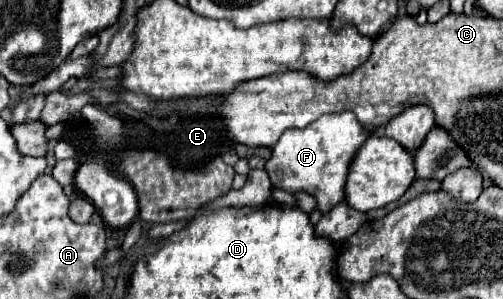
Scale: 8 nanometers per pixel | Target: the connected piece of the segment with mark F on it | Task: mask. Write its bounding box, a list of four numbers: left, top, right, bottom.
[266,112,376,214]

